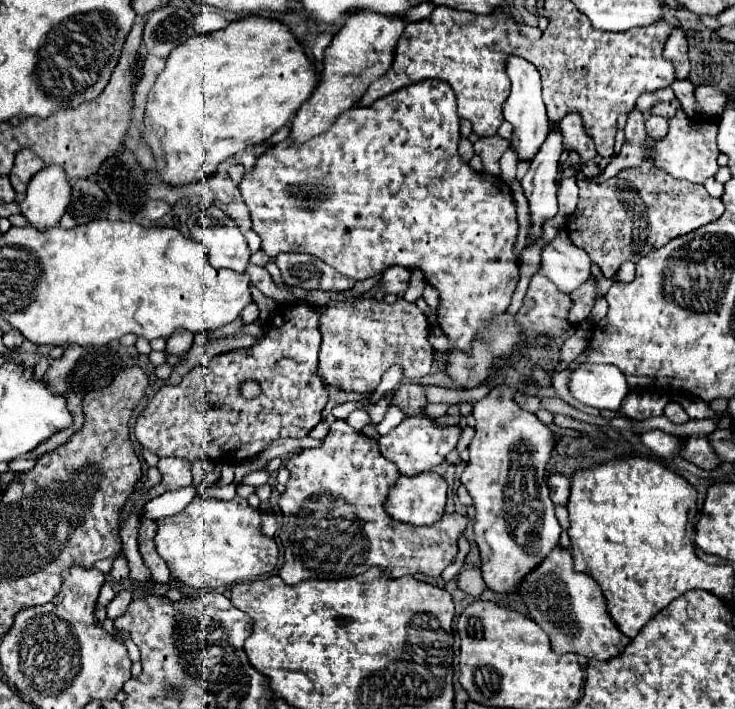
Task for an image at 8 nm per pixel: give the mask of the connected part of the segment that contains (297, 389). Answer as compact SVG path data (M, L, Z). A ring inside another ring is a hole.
M300 303L288 307L284 313L280 313L280 317L282 325L272 325L266 329L260 343L254 347L216 355L210 359L210 363L196 365L192 371L188 371L178 385L162 387L136 419L134 435L140 445L154 451L158 457L240 463L256 457L264 447L280 437L306 437L320 423L322 409L330 399L326 393L326 383L318 375L318 349L322 341L318 329L318 311L306 303ZM246 381L256 381L260 385L258 397L242 397L240 387Z

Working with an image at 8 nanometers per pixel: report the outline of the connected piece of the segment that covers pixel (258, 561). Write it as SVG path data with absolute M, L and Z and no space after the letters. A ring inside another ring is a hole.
M236 495L230 501L196 499L180 513L158 519L156 549L170 573L196 589L222 589L270 573L278 561L278 545L260 531L260 511Z

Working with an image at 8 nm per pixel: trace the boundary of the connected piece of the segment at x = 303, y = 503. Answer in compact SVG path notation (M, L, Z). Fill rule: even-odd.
M336 419L330 425L328 437L316 449L302 449L300 453L286 459L286 469L290 471L290 479L286 483L286 491L278 499L278 507L282 511L282 527L280 539L284 545L284 565L278 575L288 583L296 585L306 579L342 579L356 577L366 573L370 567L380 567L390 573L392 579L406 575L426 575L440 577L440 573L454 561L458 551L460 533L466 529L466 517L460 513L444 515L438 523L430 527L414 527L400 521L394 521L386 515L378 515L384 511L384 499L392 483L400 477L396 465L382 457L378 449L378 441L366 437L364 433L352 429L342 419ZM346 499L356 499L356 521L342 519L342 505Z

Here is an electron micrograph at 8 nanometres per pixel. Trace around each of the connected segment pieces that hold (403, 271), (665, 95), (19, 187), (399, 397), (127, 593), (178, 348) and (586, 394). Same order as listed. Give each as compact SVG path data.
M394 265L394 267L388 267L382 275L382 281L380 285L384 285L386 293L404 293L408 289L408 283L410 283L410 277L412 277L412 271L406 269L406 267L400 267L400 265Z
M670 87L660 89L654 93L646 93L640 96L636 102L636 109L643 112L643 101L671 101L675 98L673 91Z
M22 149L18 155L16 155L16 161L14 161L14 167L8 175L10 179L10 185L14 187L16 193L24 195L26 193L26 187L28 187L28 181L44 167L44 161L40 161L40 157L36 157L34 151L30 149Z
M406 383L402 385L394 397L392 397L392 403L396 407L402 407L402 411L406 415L420 415L422 413L422 405L426 405L426 397L424 397L424 385L412 385L412 383Z
M130 589L120 591L120 593L106 605L108 617L110 617L110 619L118 619L118 617L122 617L124 611L126 611L126 607L130 605L130 601L132 601L132 591L130 591Z
M174 331L172 337L166 339L166 353L170 355L184 355L192 347L194 335L188 331Z
M580 363L570 371L568 389L574 399L596 409L620 409L628 395L626 377L614 365Z

